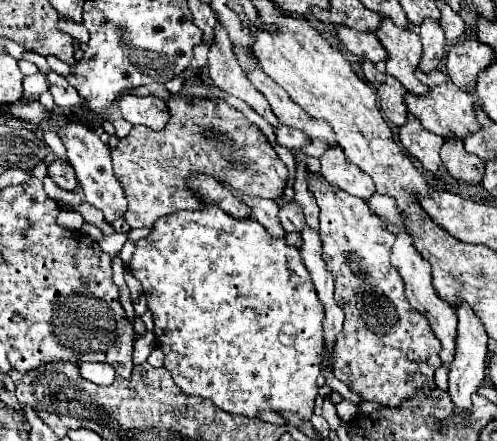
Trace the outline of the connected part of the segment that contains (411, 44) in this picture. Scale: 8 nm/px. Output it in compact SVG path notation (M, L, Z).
M383 18L381 26L377 30L377 38L389 54L387 74L391 74L395 80L399 80L407 88L407 92L411 92L415 96L427 94L429 88L415 78L415 70L419 66L421 52L423 52L419 36L413 34L411 30L401 30L401 28L393 26L393 22L389 22L389 18Z

